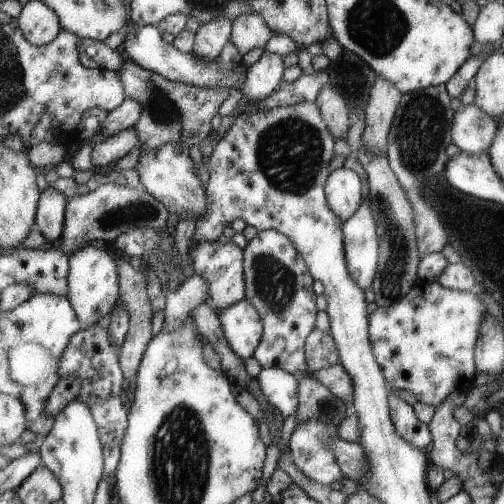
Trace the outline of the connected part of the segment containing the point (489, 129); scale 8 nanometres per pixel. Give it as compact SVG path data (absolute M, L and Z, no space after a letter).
M463 105L456 114L453 144L468 155L484 153L491 149L498 130L498 119L475 105Z

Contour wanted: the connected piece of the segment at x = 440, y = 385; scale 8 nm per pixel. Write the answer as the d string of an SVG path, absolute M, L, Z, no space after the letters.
M419 281L406 297L390 307L378 307L370 315L370 334L375 358L383 368L388 387L396 392L407 390L416 395L419 402L438 407L447 397L472 387L476 374L474 368L474 344L479 339L484 322L486 304L476 296L476 290L448 289L437 281Z

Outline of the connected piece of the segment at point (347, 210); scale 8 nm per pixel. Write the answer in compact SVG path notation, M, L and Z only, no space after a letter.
M344 167L334 170L327 183L327 202L331 210L344 222L355 214L362 201L360 176Z

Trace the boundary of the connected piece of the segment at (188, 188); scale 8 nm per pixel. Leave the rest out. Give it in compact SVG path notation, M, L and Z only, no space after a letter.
M171 141L162 144L156 151L142 151L136 168L142 188L166 206L170 213L175 213L182 219L190 215L198 218L207 209L204 199L206 188L202 186L199 176L194 174L192 158L188 147L183 143Z

